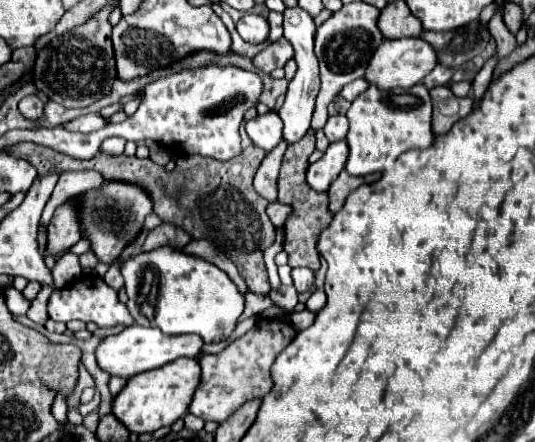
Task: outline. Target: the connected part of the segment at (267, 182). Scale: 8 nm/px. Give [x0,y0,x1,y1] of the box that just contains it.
[254,141,286,201]

